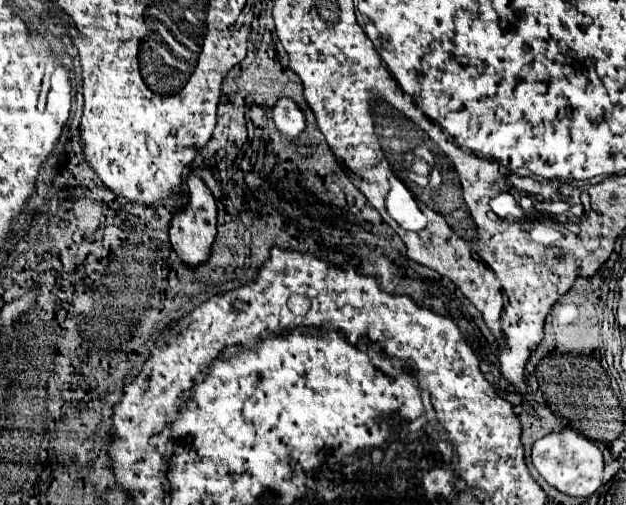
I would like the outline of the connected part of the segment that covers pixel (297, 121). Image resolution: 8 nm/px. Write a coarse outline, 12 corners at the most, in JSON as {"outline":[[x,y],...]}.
{"outline":[[279,99],[273,119],[279,133],[297,139],[305,113],[293,99]]}

